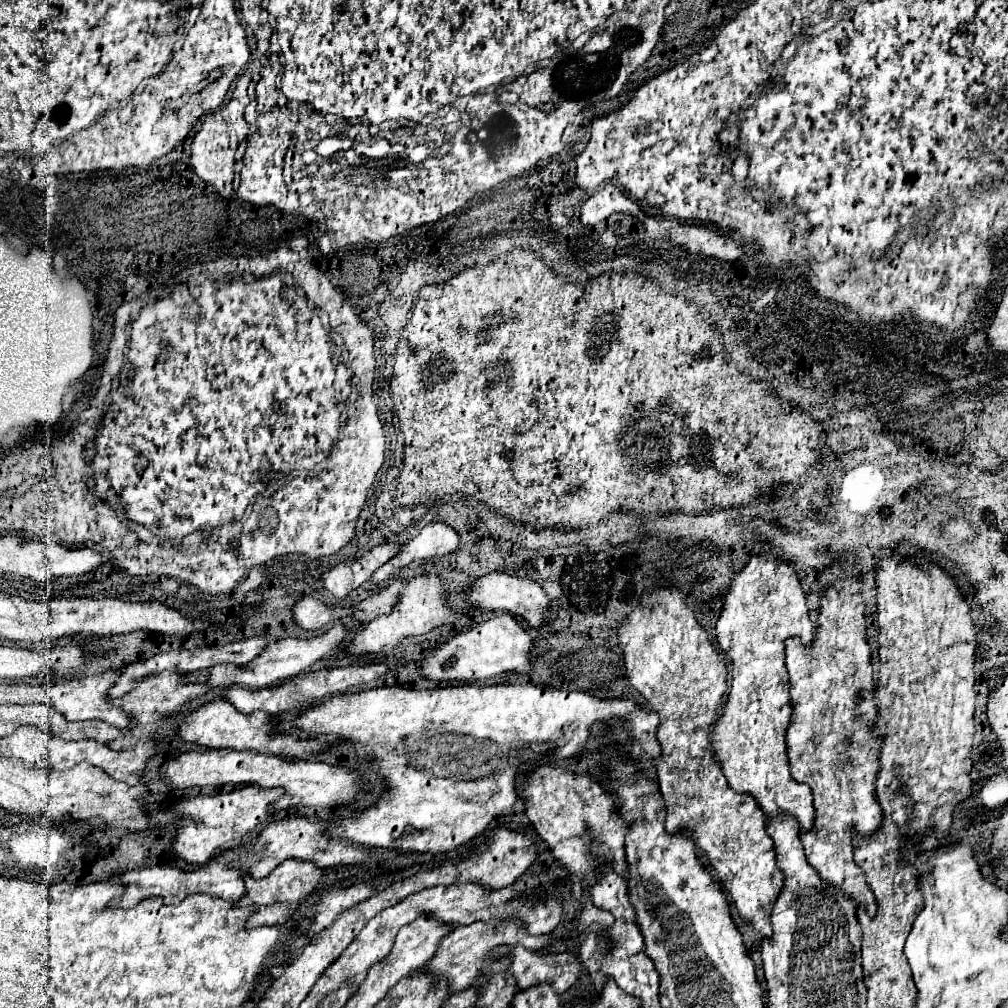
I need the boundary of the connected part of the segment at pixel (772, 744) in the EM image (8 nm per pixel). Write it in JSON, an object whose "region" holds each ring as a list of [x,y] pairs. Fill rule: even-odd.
{"region":[[[750,555],[748,565],[742,573],[734,575],[732,587],[726,593],[722,615],[716,623],[716,639],[730,661],[732,671],[732,689],[728,693],[726,707],[720,713],[716,729],[712,733],[712,747],[716,753],[718,767],[722,769],[728,785],[736,793],[750,793],[762,811],[768,817],[776,817],[780,813],[790,815],[798,821],[800,831],[804,833],[804,795],[812,795],[810,787],[798,783],[790,777],[790,765],[786,759],[786,731],[792,723],[792,705],[790,705],[790,681],[786,671],[786,653],[784,641],[790,637],[800,637],[804,647],[812,645],[814,625],[808,617],[808,607],[804,599],[804,591],[798,583],[794,569],[786,563],[770,555]]]}

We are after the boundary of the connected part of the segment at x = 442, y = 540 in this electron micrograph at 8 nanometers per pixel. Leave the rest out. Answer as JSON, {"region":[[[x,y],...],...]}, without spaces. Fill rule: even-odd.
{"region":[[[430,523],[423,527],[418,537],[414,537],[408,543],[408,547],[402,549],[390,563],[396,569],[402,569],[412,561],[456,553],[458,549],[460,549],[460,535],[452,527],[444,523]]]}

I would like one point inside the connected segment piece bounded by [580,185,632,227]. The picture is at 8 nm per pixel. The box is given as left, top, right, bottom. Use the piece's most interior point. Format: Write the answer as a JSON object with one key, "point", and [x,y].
{"point":[601,204]}

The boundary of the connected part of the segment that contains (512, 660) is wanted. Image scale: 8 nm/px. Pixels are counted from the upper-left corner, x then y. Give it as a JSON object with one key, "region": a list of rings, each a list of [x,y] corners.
{"region":[[[498,615],[476,629],[468,629],[452,637],[440,651],[426,657],[422,663],[422,675],[428,679],[458,679],[458,681],[486,681],[502,673],[514,673],[518,677],[530,675],[534,671],[534,641],[526,633],[520,621],[512,615]]]}

